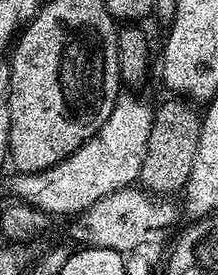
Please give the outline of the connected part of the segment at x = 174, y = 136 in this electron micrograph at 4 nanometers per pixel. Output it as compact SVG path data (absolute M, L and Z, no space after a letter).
M178 96L167 97L161 105L158 104L154 112L152 130L148 136L148 149L141 165L141 176L139 183L147 193L159 196L172 196L173 193L183 191L190 179L192 167L195 163L196 148L199 147L199 128L201 126L201 115L187 99Z

